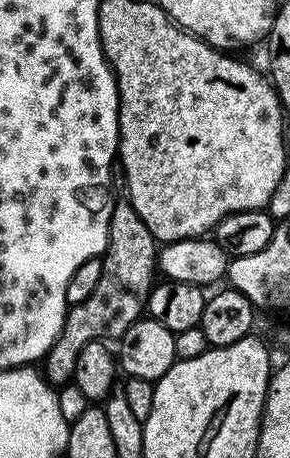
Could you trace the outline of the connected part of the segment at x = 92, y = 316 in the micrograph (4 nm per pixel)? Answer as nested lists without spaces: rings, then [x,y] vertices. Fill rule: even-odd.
[[[116,199],[111,205],[111,221],[107,235],[107,251],[103,253],[101,278],[93,294],[85,302],[68,307],[63,320],[63,329],[53,342],[45,357],[47,372],[45,379],[52,386],[63,386],[74,377],[77,354],[89,342],[101,340],[118,341],[129,330],[129,326],[144,315],[147,296],[157,280],[157,242],[141,222],[141,214],[131,204],[130,199]]]

